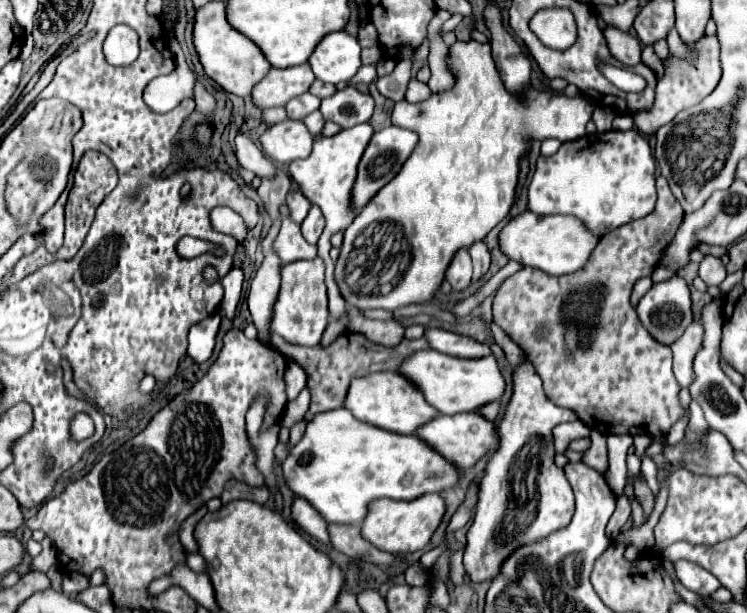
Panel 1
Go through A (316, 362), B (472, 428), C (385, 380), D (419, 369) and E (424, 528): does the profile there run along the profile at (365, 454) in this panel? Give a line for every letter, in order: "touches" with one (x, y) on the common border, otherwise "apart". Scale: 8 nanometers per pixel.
A: touches (324, 411)
B: touches (438, 452)
C: touches (374, 425)
D: apart
E: touches (396, 499)

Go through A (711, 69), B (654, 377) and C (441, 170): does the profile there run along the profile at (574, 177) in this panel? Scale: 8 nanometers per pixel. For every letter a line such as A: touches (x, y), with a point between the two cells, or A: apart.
A: touches (640, 132)
B: touches (641, 217)
C: touches (574, 139)

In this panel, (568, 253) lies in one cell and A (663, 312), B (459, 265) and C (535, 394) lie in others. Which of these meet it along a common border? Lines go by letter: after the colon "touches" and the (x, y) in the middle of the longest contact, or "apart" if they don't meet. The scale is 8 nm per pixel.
A: apart
B: apart
C: apart

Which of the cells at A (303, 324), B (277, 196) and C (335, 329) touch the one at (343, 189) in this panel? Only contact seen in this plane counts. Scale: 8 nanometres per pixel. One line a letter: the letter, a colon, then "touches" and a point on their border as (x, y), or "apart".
A: touches (325, 284)
B: touches (288, 174)
C: touches (337, 319)

